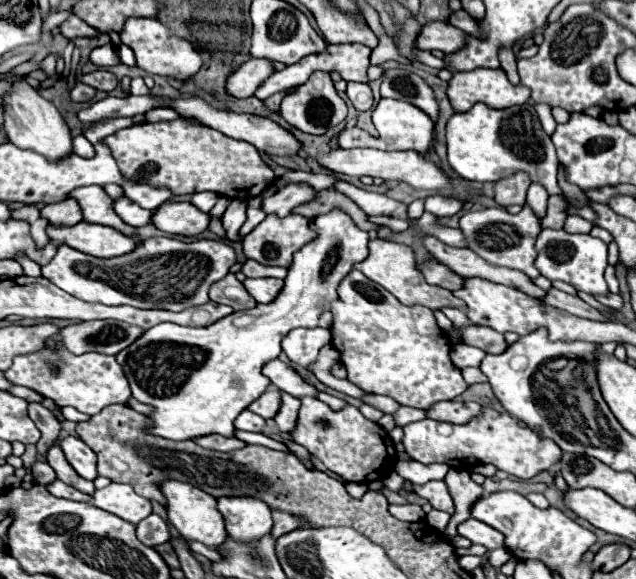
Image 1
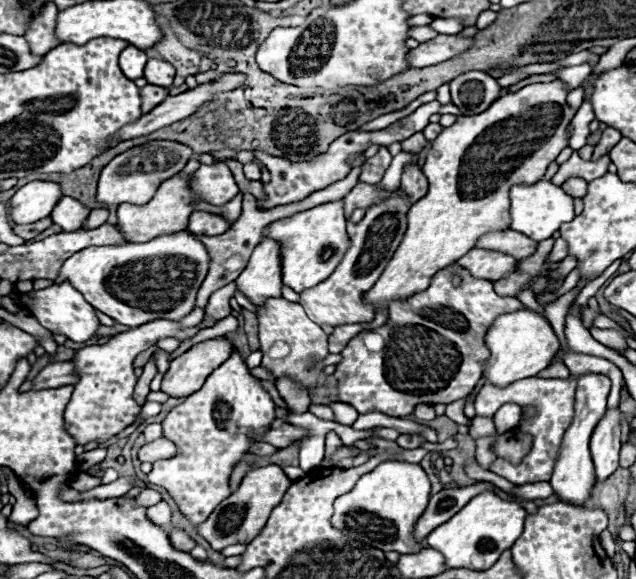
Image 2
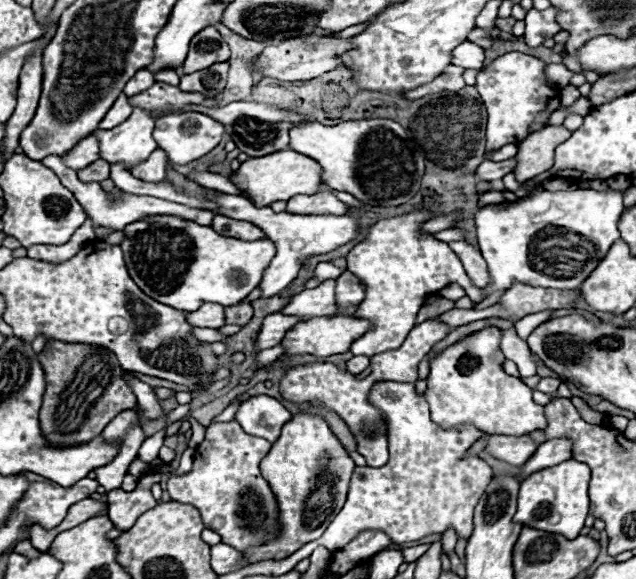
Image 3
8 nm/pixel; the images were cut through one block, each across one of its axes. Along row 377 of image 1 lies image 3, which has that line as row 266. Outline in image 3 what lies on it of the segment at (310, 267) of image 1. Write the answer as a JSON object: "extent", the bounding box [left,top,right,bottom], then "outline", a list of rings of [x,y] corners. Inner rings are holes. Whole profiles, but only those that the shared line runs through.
{"extent":[120,216,276,312],"outline":[[[148,216],[132,222],[124,228],[120,248],[124,250],[126,268],[140,290],[182,312],[194,312],[206,302],[238,304],[260,284],[264,268],[276,254],[276,244],[270,238],[244,242],[176,216]]]}

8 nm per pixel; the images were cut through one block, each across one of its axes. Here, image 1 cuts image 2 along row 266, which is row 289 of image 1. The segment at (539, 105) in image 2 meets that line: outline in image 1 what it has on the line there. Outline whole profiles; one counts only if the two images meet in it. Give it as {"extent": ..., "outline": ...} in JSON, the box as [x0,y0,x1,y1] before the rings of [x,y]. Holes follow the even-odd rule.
{"extent":[354,238,464,310],"outline":[[[376,238],[376,240],[370,242],[368,258],[358,262],[358,264],[354,264],[354,268],[360,270],[372,282],[376,282],[382,288],[386,288],[392,296],[396,296],[406,306],[420,304],[420,306],[426,306],[430,310],[440,310],[442,306],[452,306],[452,308],[462,308],[464,310],[464,302],[458,300],[454,294],[450,294],[448,290],[444,290],[440,286],[428,286],[428,282],[424,280],[422,272],[418,272],[418,268],[416,268],[414,252],[408,246],[404,246],[404,244]]]}

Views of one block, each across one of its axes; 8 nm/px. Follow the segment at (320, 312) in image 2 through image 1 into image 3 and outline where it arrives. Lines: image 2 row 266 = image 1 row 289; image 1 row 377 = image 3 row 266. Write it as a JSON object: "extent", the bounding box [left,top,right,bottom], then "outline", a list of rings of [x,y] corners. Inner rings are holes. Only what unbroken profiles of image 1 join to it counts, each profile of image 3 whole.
{"extent":[348,208,484,356],"outline":[[[414,208],[392,218],[382,218],[376,224],[368,226],[366,238],[348,252],[348,272],[352,272],[366,290],[366,296],[358,304],[354,318],[368,318],[368,322],[372,324],[372,328],[362,334],[362,338],[356,338],[356,342],[352,342],[350,350],[354,354],[374,356],[384,350],[398,348],[416,324],[416,316],[424,304],[424,298],[454,282],[464,286],[466,294],[474,302],[484,300],[480,296],[480,288],[470,284],[462,262],[450,250],[450,246],[442,240],[436,240],[432,234],[420,232],[420,226],[432,216],[432,210]]]}

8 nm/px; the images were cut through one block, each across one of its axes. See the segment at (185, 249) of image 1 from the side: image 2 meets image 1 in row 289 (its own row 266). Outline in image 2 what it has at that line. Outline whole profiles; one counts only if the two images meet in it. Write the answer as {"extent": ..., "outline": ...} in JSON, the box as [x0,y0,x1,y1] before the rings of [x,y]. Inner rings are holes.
{"extent":[58,230,210,326],"outline":[[[186,230],[162,234],[148,242],[88,246],[62,262],[58,280],[68,280],[100,312],[124,326],[152,320],[180,320],[194,308],[196,292],[210,266],[208,248]]]}

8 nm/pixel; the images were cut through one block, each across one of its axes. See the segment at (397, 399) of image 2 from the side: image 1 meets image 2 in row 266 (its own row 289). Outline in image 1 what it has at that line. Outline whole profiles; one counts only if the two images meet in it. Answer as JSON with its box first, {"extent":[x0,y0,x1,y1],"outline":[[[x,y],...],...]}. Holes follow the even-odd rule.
{"extent":[418,258,464,292],"outline":[[[428,258],[426,262],[418,262],[418,270],[424,274],[428,284],[442,286],[442,288],[446,288],[450,292],[460,290],[462,284],[464,284],[462,276],[456,276],[448,266],[444,266],[442,262],[438,262],[434,258]]]}

